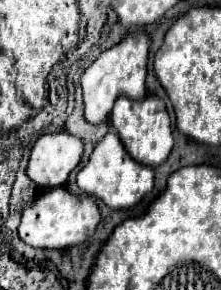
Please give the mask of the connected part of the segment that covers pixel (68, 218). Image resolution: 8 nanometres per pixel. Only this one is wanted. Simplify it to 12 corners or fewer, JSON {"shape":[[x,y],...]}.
{"shape":[[49,188],[23,210],[19,238],[65,250],[101,222],[93,198]]}

